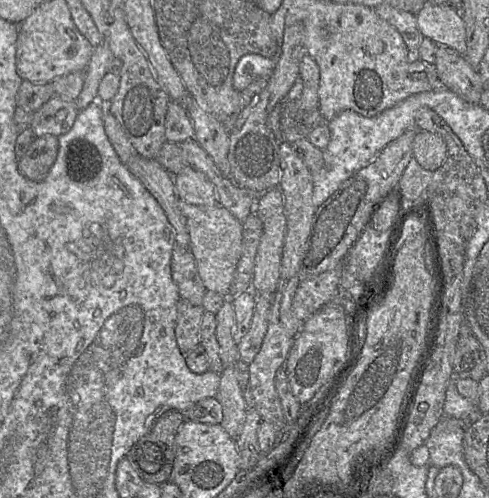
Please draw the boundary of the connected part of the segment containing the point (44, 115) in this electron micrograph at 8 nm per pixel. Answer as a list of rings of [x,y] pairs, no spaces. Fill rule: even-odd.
[[[53,96],[34,112],[31,129],[35,137],[53,135],[59,137],[70,131],[79,113],[77,100],[66,101]]]

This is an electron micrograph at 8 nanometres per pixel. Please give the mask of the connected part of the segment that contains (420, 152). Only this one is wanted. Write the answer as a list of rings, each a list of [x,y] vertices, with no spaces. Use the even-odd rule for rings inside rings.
[[[418,131],[413,145],[413,158],[425,170],[435,172],[447,158],[447,146],[442,137],[427,131]]]

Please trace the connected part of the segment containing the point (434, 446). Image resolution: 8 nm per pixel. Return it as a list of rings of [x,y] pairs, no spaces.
[[[435,427],[425,443],[430,453],[429,464],[439,469],[453,465],[461,471],[459,453],[462,453],[461,448],[464,448],[464,435],[463,428],[440,431]]]

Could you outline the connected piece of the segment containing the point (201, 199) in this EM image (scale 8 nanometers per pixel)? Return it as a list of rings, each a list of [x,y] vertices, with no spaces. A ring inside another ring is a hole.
[[[188,165],[173,178],[180,200],[197,206],[214,206],[217,203],[213,183],[204,173]]]

